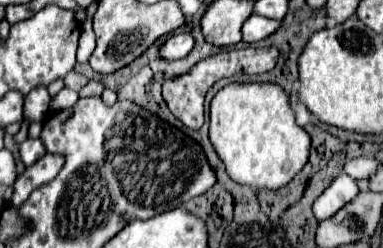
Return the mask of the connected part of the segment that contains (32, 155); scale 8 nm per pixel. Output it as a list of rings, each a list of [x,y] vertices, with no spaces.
[[[29,138],[19,148],[19,160],[25,168],[33,166],[41,156],[45,156],[45,146],[41,144],[39,138]]]

